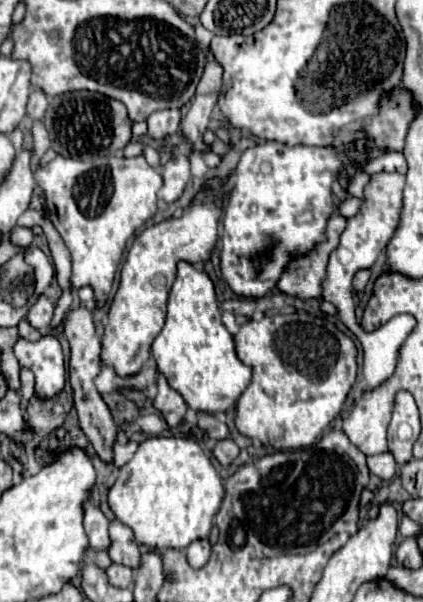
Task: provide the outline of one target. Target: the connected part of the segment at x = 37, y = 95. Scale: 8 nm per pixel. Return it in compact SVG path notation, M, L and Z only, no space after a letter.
M33 90L27 104L27 116L31 120L43 120L45 110L47 110L47 96L41 90Z

